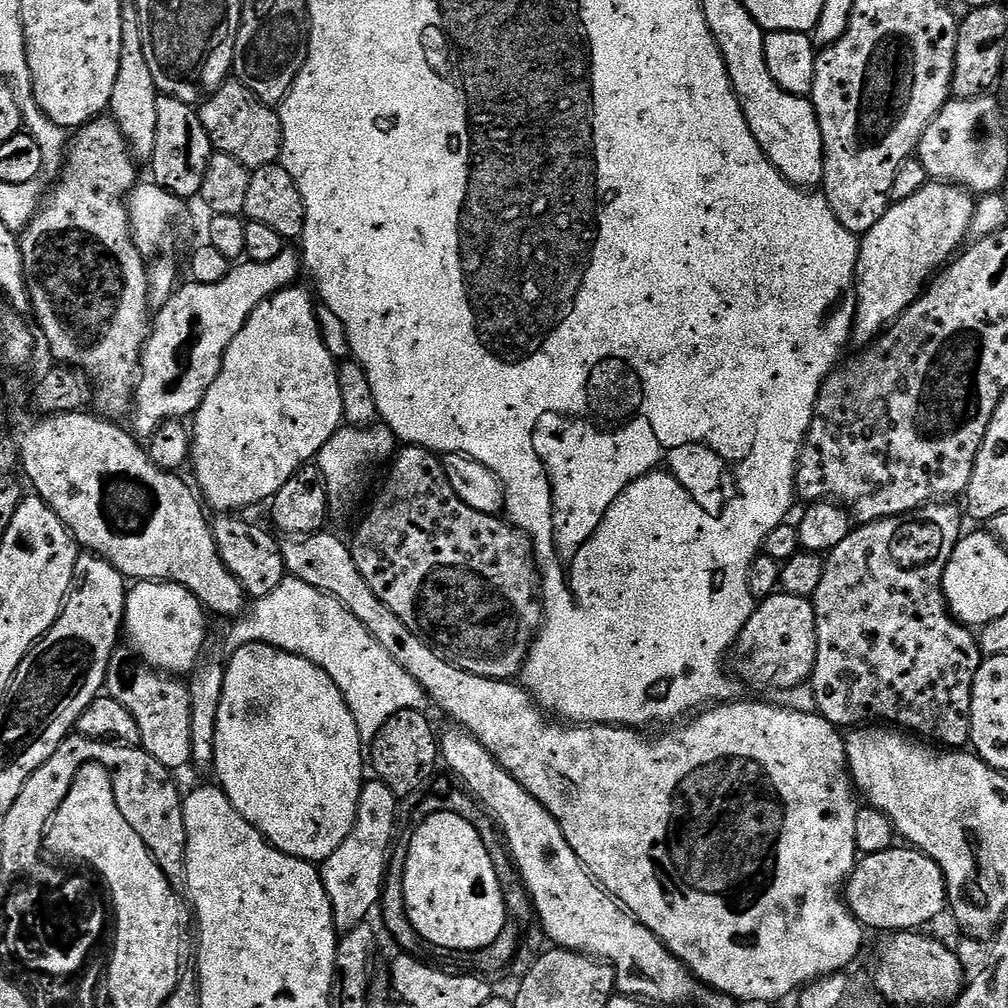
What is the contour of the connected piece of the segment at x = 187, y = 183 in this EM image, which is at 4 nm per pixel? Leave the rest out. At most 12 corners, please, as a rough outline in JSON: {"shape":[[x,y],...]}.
{"shape":[[158,98],[151,179],[199,197],[213,154],[199,111]]}

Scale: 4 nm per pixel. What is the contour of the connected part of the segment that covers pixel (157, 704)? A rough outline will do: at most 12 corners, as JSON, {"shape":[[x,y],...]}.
{"shape":[[117,646],[104,679],[169,770],[192,763],[183,679]]}

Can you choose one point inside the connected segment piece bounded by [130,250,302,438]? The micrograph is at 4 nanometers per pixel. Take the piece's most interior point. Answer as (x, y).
(186, 344)

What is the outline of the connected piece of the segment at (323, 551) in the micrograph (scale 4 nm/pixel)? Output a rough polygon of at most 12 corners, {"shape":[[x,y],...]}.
{"shape":[[285,539],[701,984],[843,973],[841,729],[737,698],[657,740],[439,656]]}

